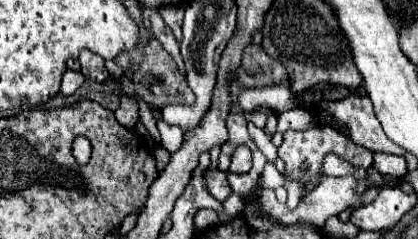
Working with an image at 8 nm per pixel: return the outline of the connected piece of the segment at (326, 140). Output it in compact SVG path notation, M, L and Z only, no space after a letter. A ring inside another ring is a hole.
M315 126L315 128L309 128L309 130L303 130L303 132L297 132L297 130L289 130L285 132L285 138L283 138L283 144L279 146L279 158L285 162L285 170L281 172L283 178L287 180L297 180L303 184L303 192L301 192L301 198L305 194L309 194L319 182L321 182L321 168L323 168L323 158L325 154L329 152L335 152L339 158L347 160L353 168L369 168L373 164L373 154L357 144L353 144L351 140L347 140L343 134L339 134L337 130L329 128L329 126ZM301 164L309 164L309 172L301 172Z

